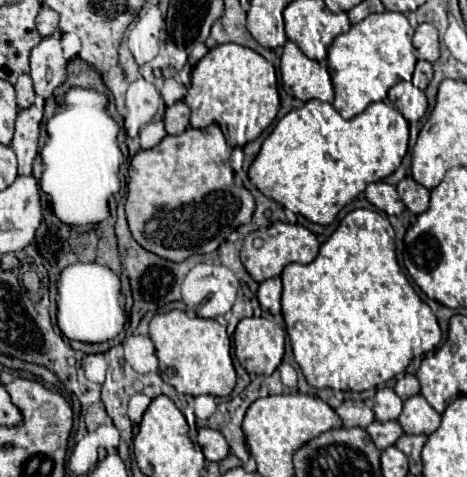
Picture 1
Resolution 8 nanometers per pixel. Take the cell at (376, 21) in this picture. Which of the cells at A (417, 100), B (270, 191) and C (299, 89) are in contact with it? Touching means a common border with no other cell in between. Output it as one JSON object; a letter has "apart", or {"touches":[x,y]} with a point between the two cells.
{"A":{"touches":[393,85]},"B":{"touches":[359,113]},"C":{"touches":[330,81]}}

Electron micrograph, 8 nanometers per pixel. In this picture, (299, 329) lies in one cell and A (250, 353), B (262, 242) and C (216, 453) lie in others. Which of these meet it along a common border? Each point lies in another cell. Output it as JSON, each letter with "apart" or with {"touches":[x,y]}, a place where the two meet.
{"A":{"touches":[284,328]},"B":{"touches":[301,263]},"C":"apart"}

